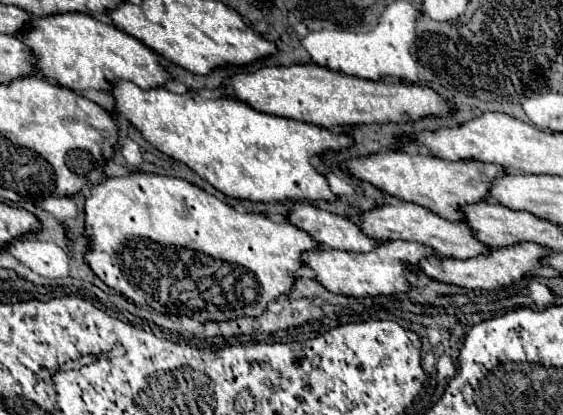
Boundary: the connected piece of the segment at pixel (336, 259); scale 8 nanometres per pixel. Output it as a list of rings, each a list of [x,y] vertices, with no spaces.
[[[386,239],[380,241],[368,253],[356,251],[336,251],[336,249],[314,249],[302,253],[302,263],[316,271],[316,281],[326,287],[330,293],[350,295],[350,297],[368,297],[368,295],[390,295],[412,289],[404,279],[404,265],[400,261],[416,261],[416,257],[424,257],[424,253],[432,253],[432,249],[424,249],[424,245],[416,245],[412,241]]]

